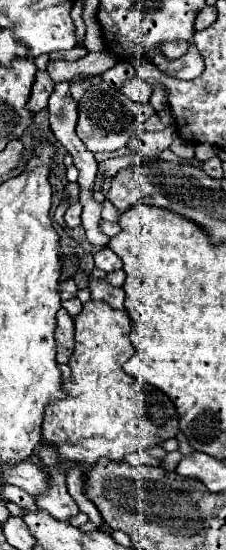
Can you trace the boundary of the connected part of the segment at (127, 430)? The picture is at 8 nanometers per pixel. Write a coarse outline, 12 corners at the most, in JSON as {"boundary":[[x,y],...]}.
{"boundary":[[74,317],[66,399],[44,413],[60,461],[160,445],[178,413],[128,375],[130,317]]}

